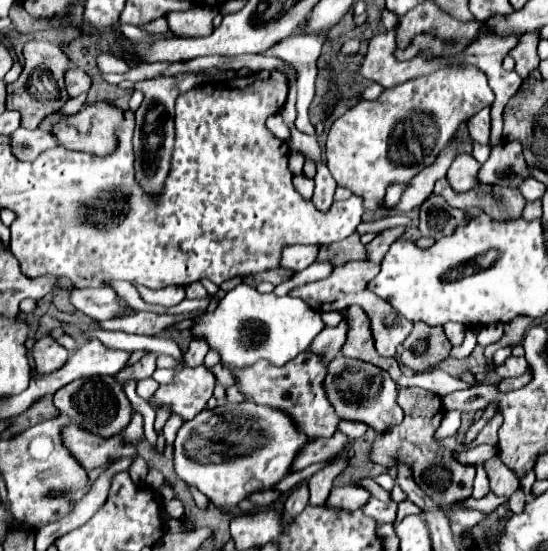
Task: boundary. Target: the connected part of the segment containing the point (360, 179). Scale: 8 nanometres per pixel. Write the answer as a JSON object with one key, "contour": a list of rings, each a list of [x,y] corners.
{"contour":[[[474,65],[441,69],[434,74],[411,79],[402,85],[386,89],[384,95],[380,95],[376,101],[360,101],[332,123],[326,143],[328,169],[332,171],[340,187],[346,187],[362,197],[364,207],[368,211],[378,211],[386,197],[388,185],[408,183],[416,173],[420,173],[420,169],[428,167],[436,159],[440,149],[444,149],[458,125],[474,117],[480,109],[490,107],[492,101],[494,91],[490,89],[488,79]]]}

